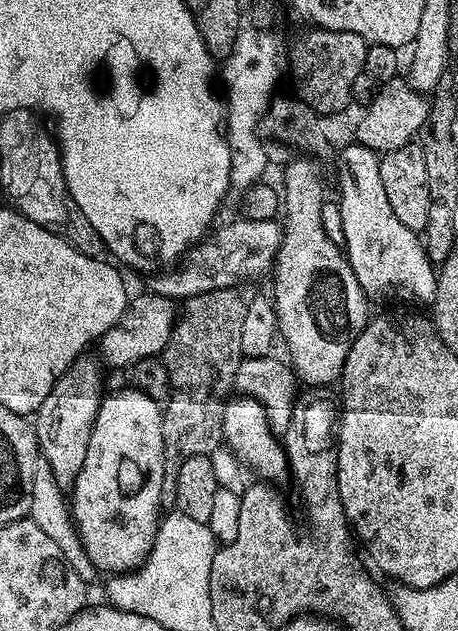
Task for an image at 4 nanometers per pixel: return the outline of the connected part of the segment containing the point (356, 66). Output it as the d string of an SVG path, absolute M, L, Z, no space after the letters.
M311 28L308 31L308 34L304 38L297 39L295 47L290 47L289 50L289 78L291 74L292 80L295 81L294 93L319 116L339 114L347 105L352 105L353 80L357 80L357 72L361 72L361 68L365 64L369 43L361 36L344 30Z

